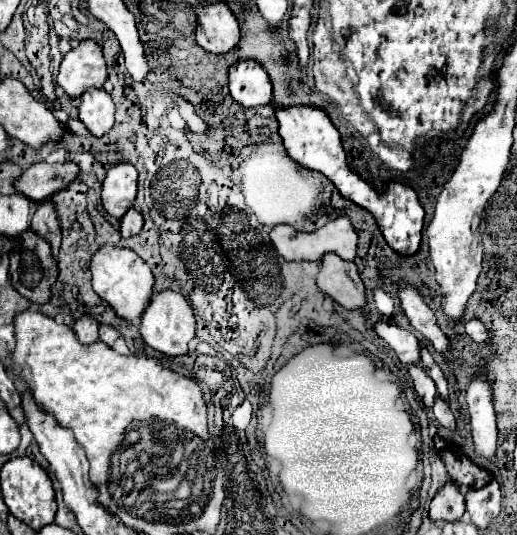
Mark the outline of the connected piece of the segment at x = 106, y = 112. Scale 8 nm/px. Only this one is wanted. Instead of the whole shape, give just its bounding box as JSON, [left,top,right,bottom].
[79,89,115,137]

